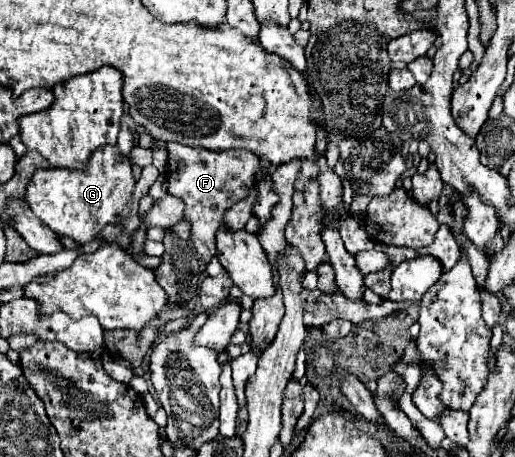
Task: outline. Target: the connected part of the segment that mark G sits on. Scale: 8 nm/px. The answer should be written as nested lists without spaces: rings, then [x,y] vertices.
[[[100,146],[92,154],[86,170],[38,170],[26,188],[26,202],[50,230],[68,236],[78,244],[86,244],[94,240],[106,224],[126,216],[132,192],[134,176],[130,160],[120,154],[118,146]]]

